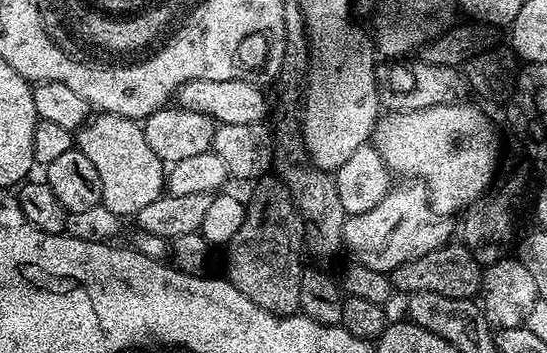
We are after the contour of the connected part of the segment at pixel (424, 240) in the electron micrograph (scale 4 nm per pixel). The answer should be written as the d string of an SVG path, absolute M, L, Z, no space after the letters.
M401 181L398 184L398 187L397 184L390 186L387 197L383 197L383 201L379 201L379 205L375 205L375 209L367 209L367 213L348 216L343 225L344 250L346 252L349 250L353 254L350 256L356 262L367 265L367 269L391 273L396 267L403 265L403 261L415 261L415 257L423 257L423 253L431 253L435 249L444 247L454 238L454 220L450 216L440 215L438 211L434 211L429 206L428 194L421 182Z

